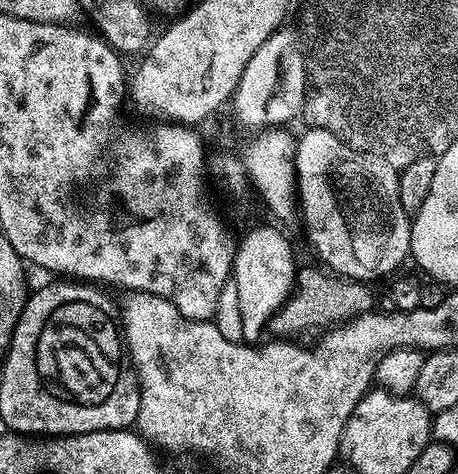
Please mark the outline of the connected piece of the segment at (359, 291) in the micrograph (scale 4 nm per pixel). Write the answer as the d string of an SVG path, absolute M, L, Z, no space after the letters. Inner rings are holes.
M301 268L297 272L294 288L288 300L272 316L270 329L276 332L273 334L283 334L280 332L286 330L287 327L296 329L301 324L316 325L319 321L343 323L353 317L367 313L373 308L372 293L368 290L371 288L367 284L351 279L339 279L323 268L320 269Z

